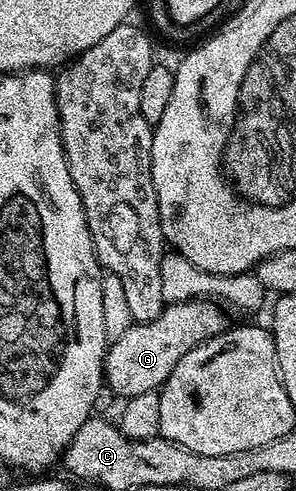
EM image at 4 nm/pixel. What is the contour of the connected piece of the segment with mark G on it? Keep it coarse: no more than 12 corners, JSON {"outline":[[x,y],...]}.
{"outline":[[188,299],[129,325],[104,356],[127,401],[163,387],[190,349],[225,331],[225,308]]}

